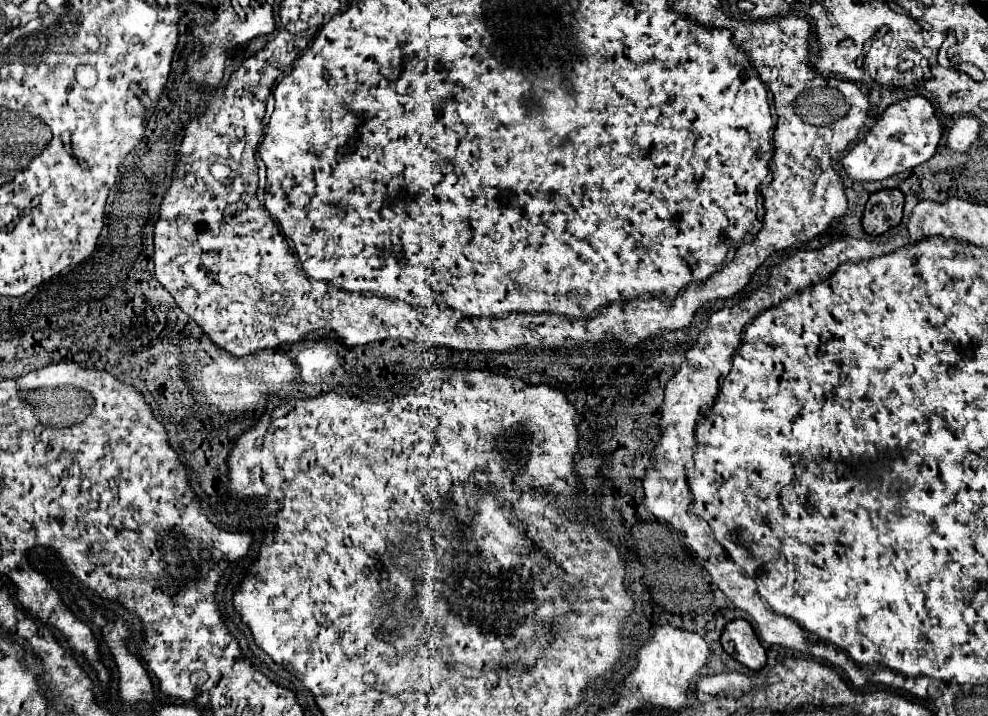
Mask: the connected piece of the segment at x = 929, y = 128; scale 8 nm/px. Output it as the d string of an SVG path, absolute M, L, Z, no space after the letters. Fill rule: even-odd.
M911 96L891 104L877 120L877 124L869 130L869 134L841 162L853 180L885 180L933 158L941 136L943 126L935 114L933 104L925 96Z

